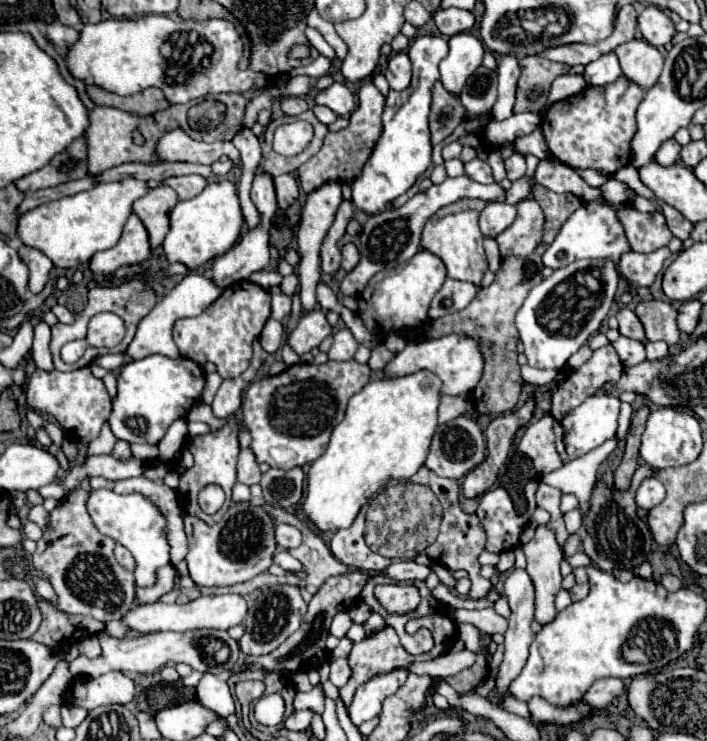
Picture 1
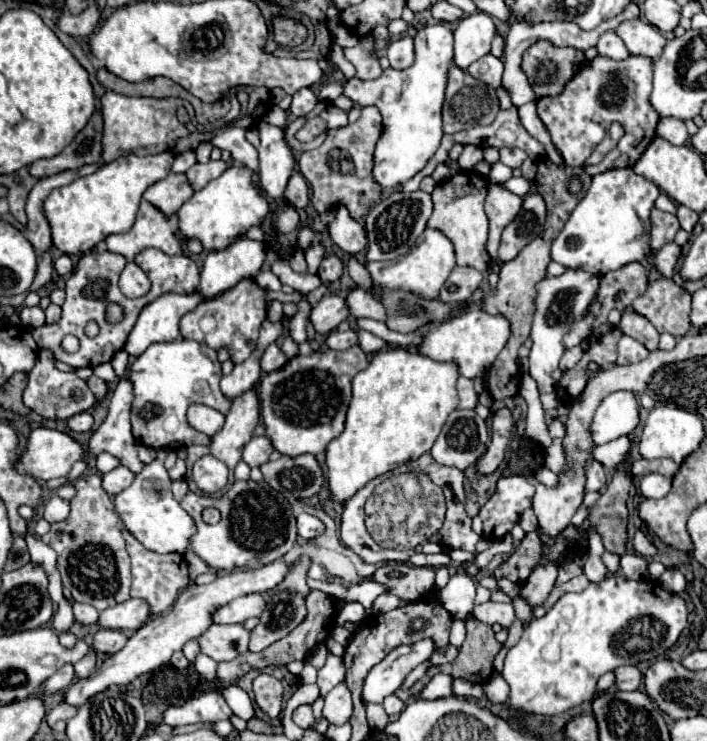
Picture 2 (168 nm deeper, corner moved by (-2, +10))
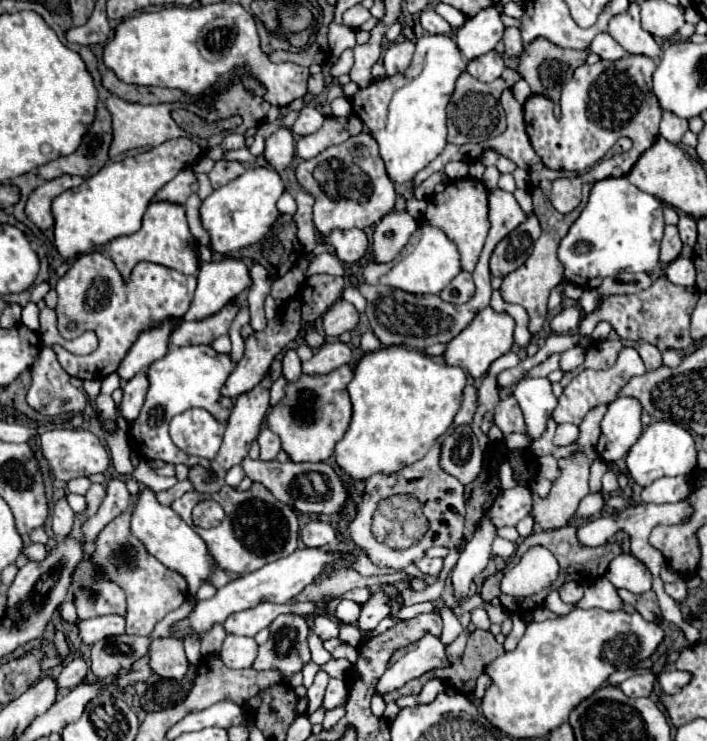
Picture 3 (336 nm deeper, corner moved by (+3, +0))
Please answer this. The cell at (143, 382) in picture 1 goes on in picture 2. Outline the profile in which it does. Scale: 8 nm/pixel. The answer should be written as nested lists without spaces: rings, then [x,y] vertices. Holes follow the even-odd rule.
[[[177,339],[171,343],[155,343],[131,365],[129,379],[133,381],[135,401],[131,409],[133,435],[139,443],[153,449],[177,449],[189,445],[209,445],[209,437],[197,433],[187,423],[183,423],[185,409],[193,403],[203,403],[227,413],[231,399],[219,389],[222,369],[217,353],[199,347],[197,341]]]

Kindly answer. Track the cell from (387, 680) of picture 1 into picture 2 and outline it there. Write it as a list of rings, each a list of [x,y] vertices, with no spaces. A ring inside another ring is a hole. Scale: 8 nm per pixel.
[[[421,639],[413,645],[401,645],[393,649],[381,663],[377,663],[365,681],[363,701],[383,703],[383,699],[395,693],[405,677],[421,663],[429,661],[435,651],[433,639]]]

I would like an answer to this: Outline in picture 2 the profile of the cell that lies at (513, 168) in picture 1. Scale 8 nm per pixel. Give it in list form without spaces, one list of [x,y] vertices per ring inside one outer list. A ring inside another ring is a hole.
[[[503,147],[499,149],[499,161],[505,163],[507,167],[515,169],[515,167],[521,167],[521,163],[527,159],[527,153],[523,153],[521,149],[509,149],[509,147]]]

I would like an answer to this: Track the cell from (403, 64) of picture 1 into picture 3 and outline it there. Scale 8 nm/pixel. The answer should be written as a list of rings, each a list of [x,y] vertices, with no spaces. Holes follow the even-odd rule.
[[[404,41],[404,43],[394,43],[392,47],[388,47],[388,51],[384,53],[384,67],[388,75],[396,75],[406,71],[406,67],[410,65],[414,55],[414,43],[412,41]]]

